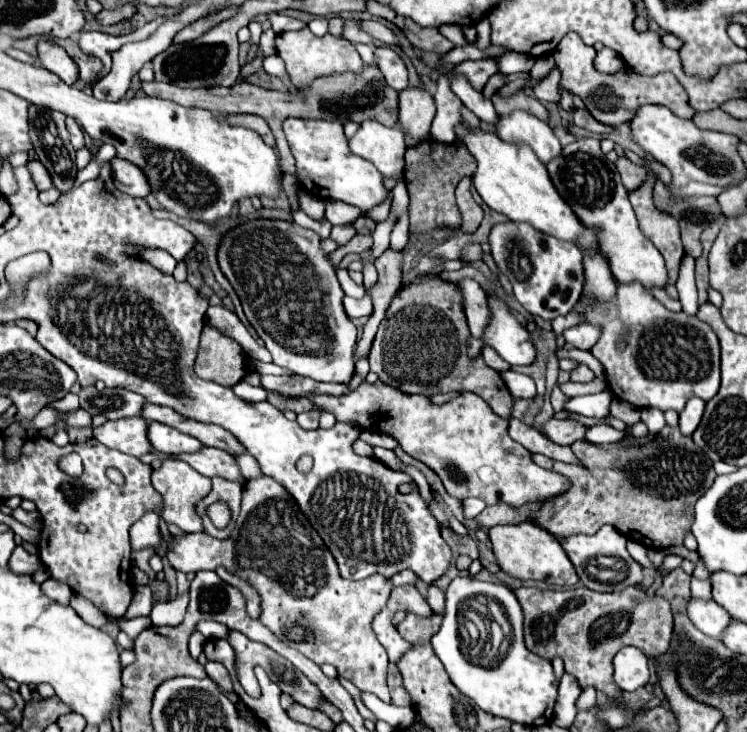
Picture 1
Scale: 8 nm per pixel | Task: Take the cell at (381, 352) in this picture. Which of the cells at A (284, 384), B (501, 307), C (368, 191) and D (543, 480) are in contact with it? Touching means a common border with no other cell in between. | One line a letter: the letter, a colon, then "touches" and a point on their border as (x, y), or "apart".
A: apart
B: touches (467, 352)
C: apart
D: touches (486, 402)

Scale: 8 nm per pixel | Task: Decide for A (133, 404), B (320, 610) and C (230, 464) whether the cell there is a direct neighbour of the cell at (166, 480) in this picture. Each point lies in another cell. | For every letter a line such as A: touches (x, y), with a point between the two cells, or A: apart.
A: apart
B: touches (194, 532)
C: touches (189, 465)

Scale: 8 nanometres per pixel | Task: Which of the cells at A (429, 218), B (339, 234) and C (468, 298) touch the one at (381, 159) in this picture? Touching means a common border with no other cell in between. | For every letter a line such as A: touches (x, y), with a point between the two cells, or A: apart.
A: touches (404, 159)
B: apart
C: apart

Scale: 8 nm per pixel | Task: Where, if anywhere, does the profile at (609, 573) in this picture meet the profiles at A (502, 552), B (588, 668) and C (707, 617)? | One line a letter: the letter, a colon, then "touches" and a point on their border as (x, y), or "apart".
A: touches (569, 560)
B: touches (610, 591)
C: apart

